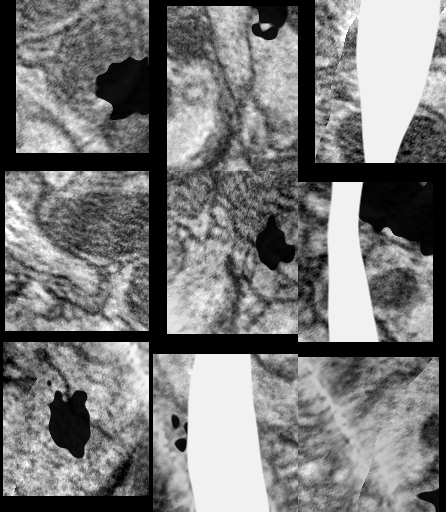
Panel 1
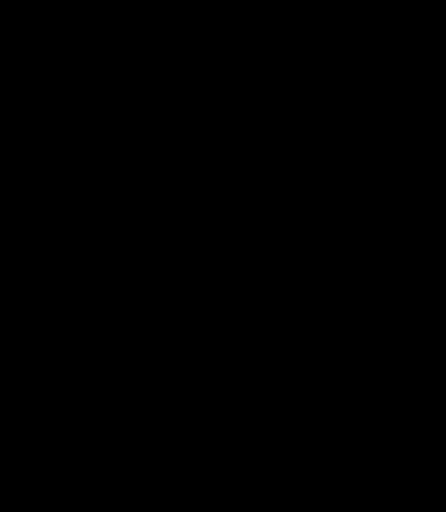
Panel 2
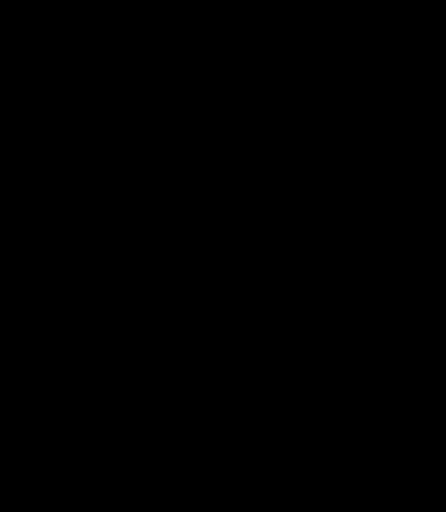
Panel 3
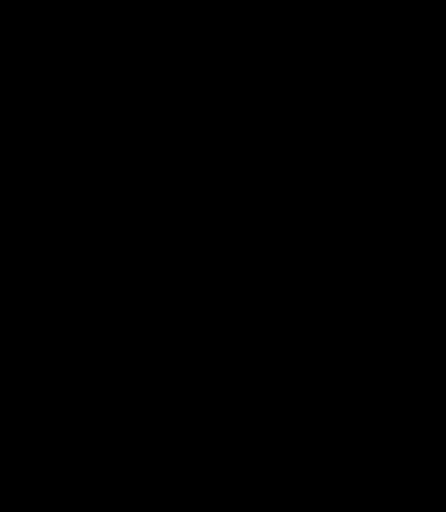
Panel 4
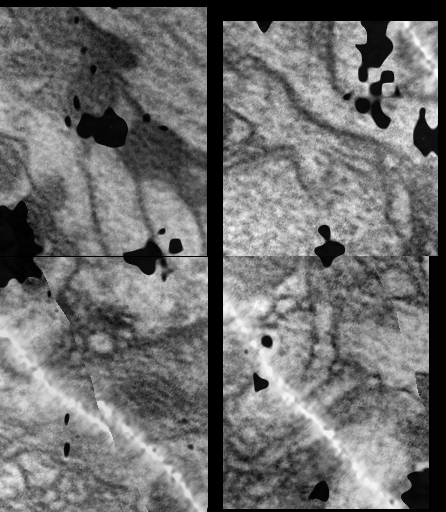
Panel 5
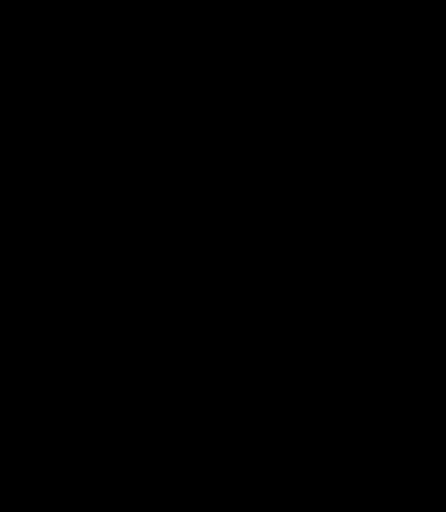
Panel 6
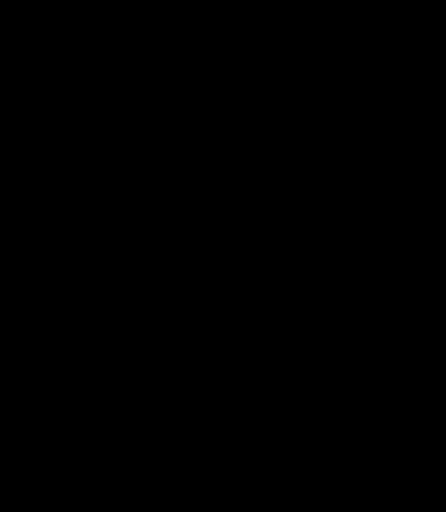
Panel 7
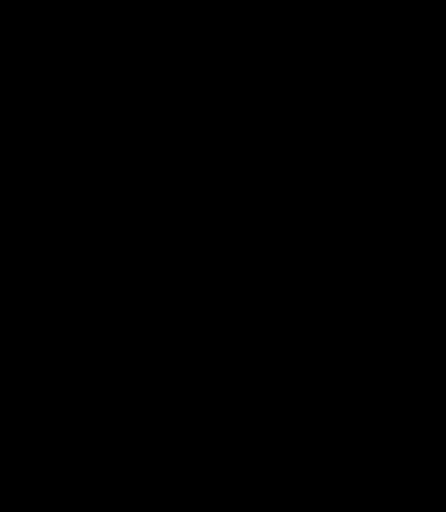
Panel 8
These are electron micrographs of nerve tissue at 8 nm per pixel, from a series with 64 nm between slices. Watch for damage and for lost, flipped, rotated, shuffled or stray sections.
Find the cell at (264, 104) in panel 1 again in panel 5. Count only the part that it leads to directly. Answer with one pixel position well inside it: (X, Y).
(126, 238)

